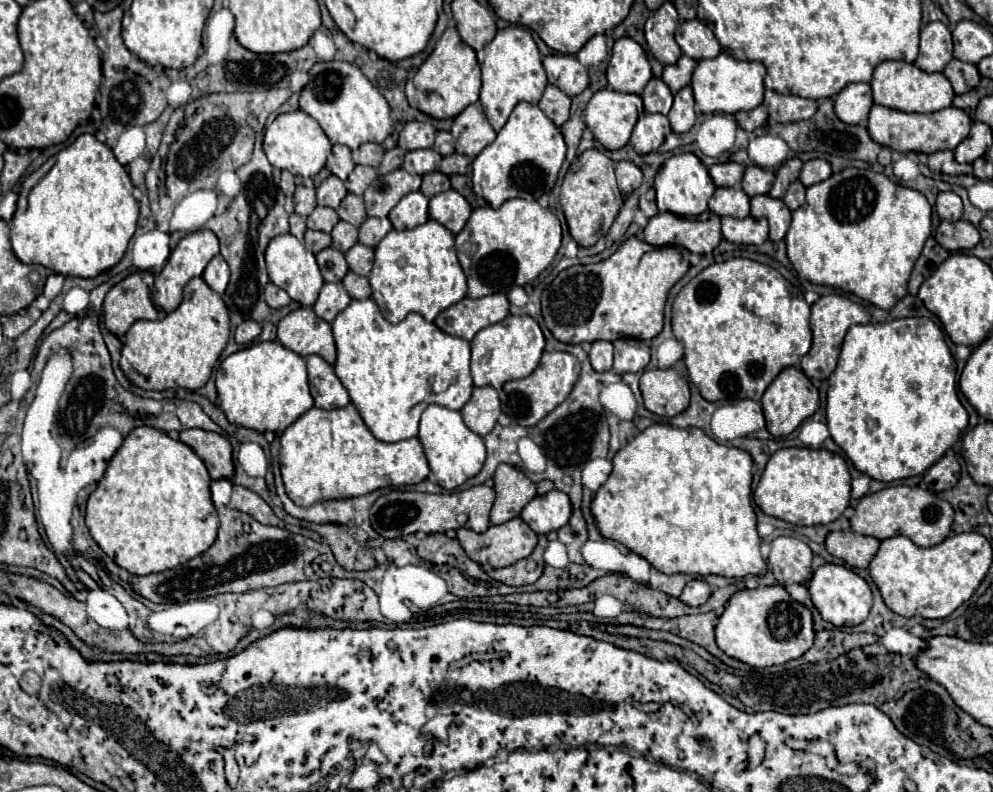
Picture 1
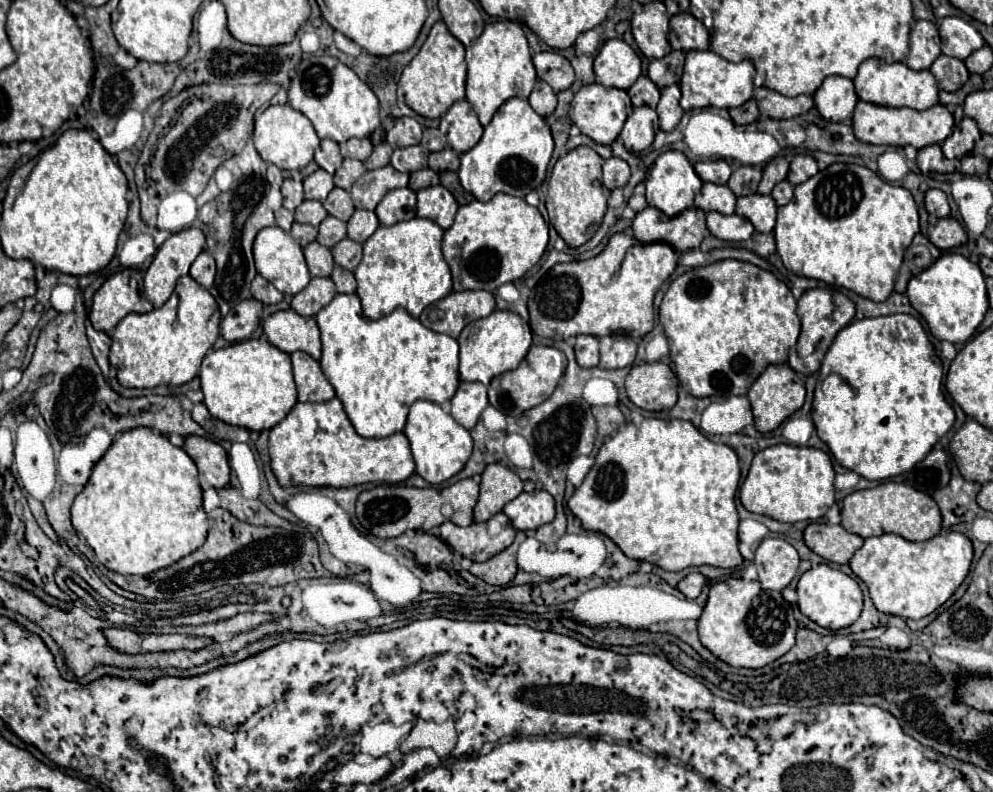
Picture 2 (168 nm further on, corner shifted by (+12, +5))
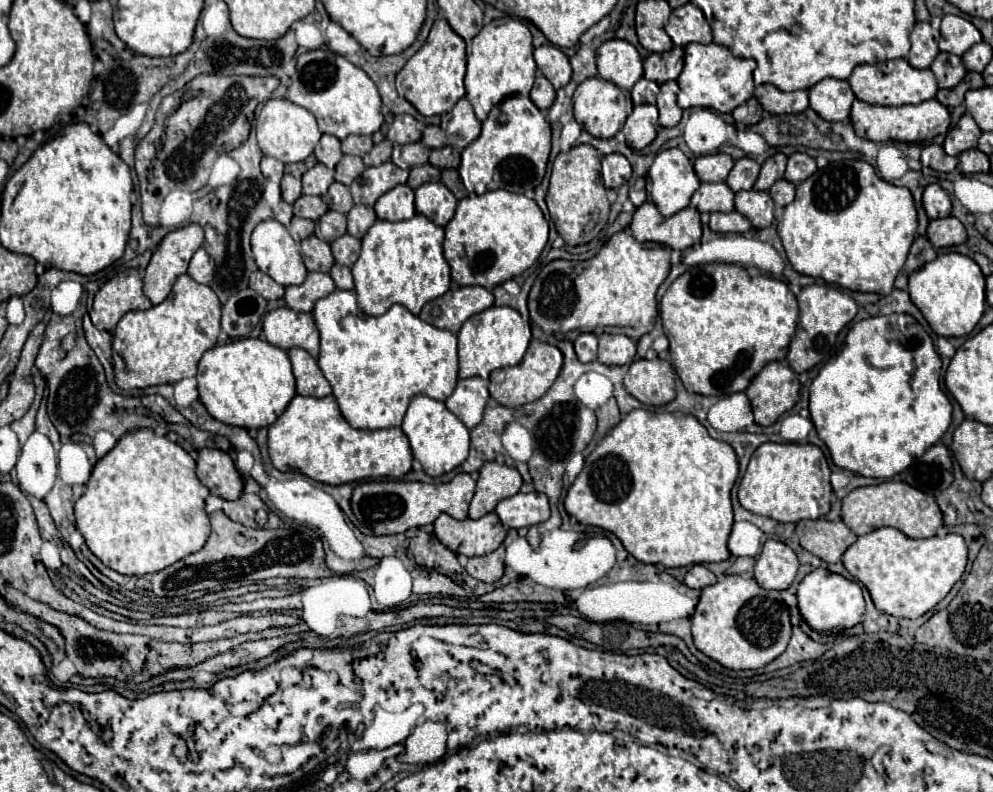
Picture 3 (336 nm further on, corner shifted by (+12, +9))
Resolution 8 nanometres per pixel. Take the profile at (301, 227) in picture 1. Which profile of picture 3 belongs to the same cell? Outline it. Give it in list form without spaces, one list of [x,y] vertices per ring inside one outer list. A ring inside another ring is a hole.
[[[280,202],[280,204],[274,208],[274,218],[276,218],[280,224],[288,226],[290,220],[292,220],[292,206],[286,204],[286,202]]]

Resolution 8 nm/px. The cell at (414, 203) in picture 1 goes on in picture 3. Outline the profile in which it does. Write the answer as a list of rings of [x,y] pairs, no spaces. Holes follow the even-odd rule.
[[[400,184],[390,192],[386,192],[384,196],[380,196],[374,210],[380,220],[390,220],[390,222],[408,220],[416,214],[414,190],[408,188],[406,184]]]

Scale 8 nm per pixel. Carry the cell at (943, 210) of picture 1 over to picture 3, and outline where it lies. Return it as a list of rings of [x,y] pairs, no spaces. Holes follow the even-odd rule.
[[[928,184],[924,188],[924,198],[922,198],[924,210],[928,214],[928,218],[946,218],[950,216],[950,196],[938,186],[938,184]]]

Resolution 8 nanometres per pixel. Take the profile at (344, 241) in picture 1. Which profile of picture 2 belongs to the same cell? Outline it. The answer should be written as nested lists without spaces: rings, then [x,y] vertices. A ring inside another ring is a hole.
[[[328,216],[322,220],[322,224],[318,226],[318,242],[322,246],[328,246],[332,248],[334,244],[338,244],[340,240],[346,238],[346,222],[334,218],[334,216]]]

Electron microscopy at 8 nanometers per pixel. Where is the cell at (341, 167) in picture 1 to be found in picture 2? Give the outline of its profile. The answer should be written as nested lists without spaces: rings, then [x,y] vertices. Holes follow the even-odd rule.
[[[328,138],[320,142],[320,148],[316,150],[316,156],[314,156],[316,164],[326,170],[328,174],[334,174],[338,170],[338,166],[342,164],[342,156],[340,156],[340,148],[336,142],[330,142]]]

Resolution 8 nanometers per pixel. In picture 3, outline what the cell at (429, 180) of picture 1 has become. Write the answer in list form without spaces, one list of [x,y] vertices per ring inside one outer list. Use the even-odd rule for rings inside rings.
[[[424,164],[424,166],[416,166],[410,170],[410,178],[408,178],[408,186],[412,190],[416,190],[418,186],[426,184],[426,182],[438,182],[440,180],[440,170],[436,166]]]

